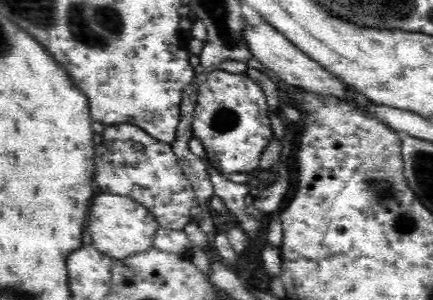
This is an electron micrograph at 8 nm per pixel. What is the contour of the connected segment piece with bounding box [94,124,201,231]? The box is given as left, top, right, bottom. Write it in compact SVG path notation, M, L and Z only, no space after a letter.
M120 124L106 126L103 130L102 141L96 148L96 170L94 170L94 182L100 193L114 193L123 197L130 197L144 205L148 213L158 221L161 227L181 231L192 222L191 210L200 205L197 194L194 192L191 182L183 173L178 164L176 155L171 145L155 140L150 134L134 125Z

